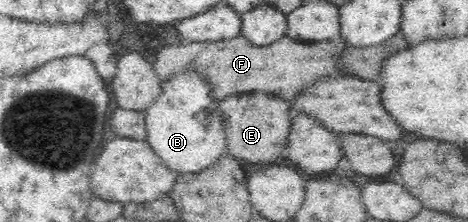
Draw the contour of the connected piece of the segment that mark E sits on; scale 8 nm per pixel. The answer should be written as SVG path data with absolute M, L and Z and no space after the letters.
M263 91L236 94L237 96L227 96L219 104L221 118L223 118L223 130L227 134L229 154L247 164L273 162L275 158L281 156L285 142L287 142L287 132L291 126L289 102Z

